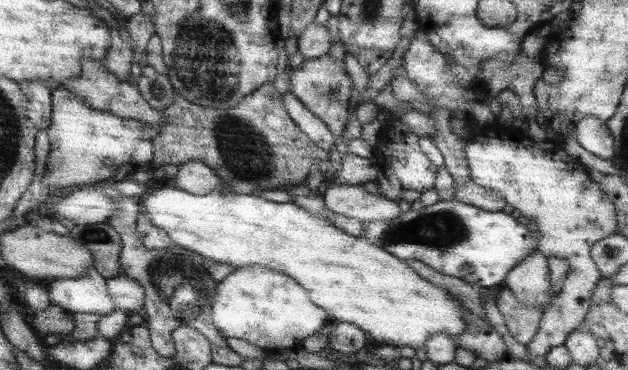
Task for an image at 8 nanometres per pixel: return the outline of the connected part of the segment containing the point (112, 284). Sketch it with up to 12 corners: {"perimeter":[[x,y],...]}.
{"perimeter":[[108,278],[107,290],[116,307],[136,313],[145,289],[133,279]]}

